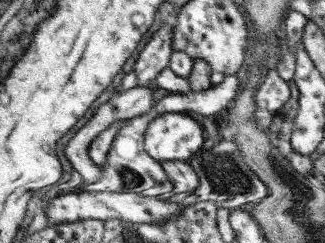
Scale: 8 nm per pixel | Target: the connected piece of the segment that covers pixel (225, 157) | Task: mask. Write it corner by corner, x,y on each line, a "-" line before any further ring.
234,138
222,139
220,143
211,148
199,150
199,153
195,153
189,159
189,163
199,174
199,187
195,191
168,196
170,201
179,203
183,208
202,201
214,201
218,203
219,207
233,209
247,203
264,200
271,195
269,187
259,179
259,175
243,159
243,153
239,151
239,145
235,143

